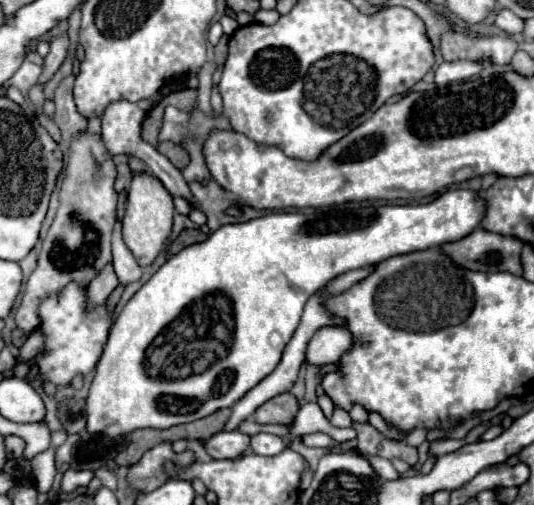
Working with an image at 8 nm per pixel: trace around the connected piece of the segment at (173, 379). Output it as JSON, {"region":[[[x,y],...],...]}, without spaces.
{"region":[[[448,190],[442,196],[438,196],[436,200],[428,202],[428,204],[408,204],[408,206],[366,206],[354,212],[328,212],[328,214],[302,214],[302,212],[272,212],[248,222],[240,222],[240,224],[226,224],[220,226],[216,232],[212,232],[204,242],[200,244],[192,244],[186,246],[182,252],[174,254],[170,260],[166,260],[160,270],[128,300],[128,304],[122,308],[120,316],[116,318],[110,336],[108,336],[108,344],[104,348],[104,354],[98,362],[96,368],[96,376],[94,382],[90,386],[88,398],[86,398],[86,416],[88,416],[88,424],[86,430],[88,432],[98,432],[98,434],[106,434],[106,436],[122,436],[122,434],[130,434],[138,428],[172,428],[176,424],[184,424],[184,422],[194,422],[200,420],[220,408],[230,408],[234,406],[240,398],[246,396],[248,390],[252,390],[260,380],[264,380],[268,374],[274,372],[276,364],[280,362],[280,356],[288,344],[288,340],[292,338],[292,332],[298,328],[300,316],[302,316],[302,308],[306,304],[306,300],[316,294],[318,290],[322,290],[330,280],[334,280],[336,276],[356,270],[356,268],[366,268],[366,266],[374,266],[386,258],[398,256],[398,254],[408,254],[414,250],[426,250],[430,246],[440,246],[444,242],[454,242],[464,238],[466,234],[470,234],[482,220],[484,216],[484,202],[478,198],[476,192],[472,190]]]}

